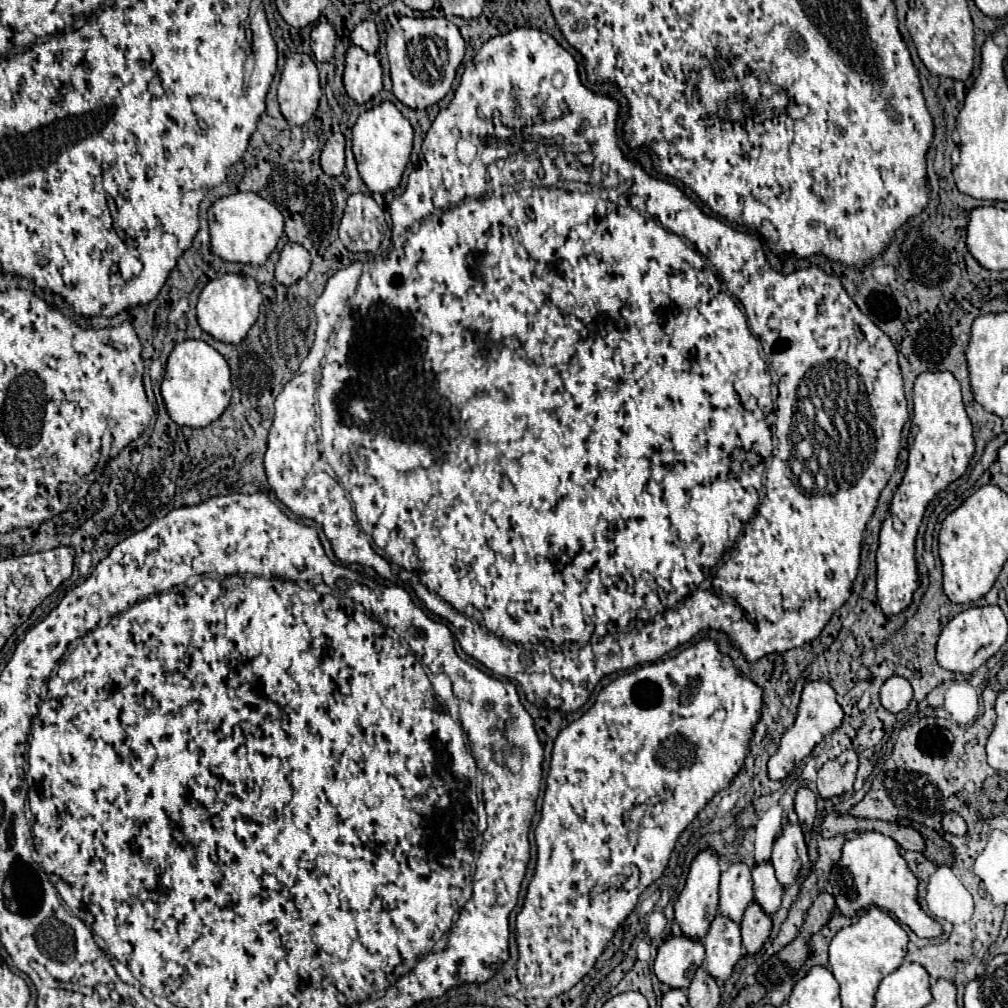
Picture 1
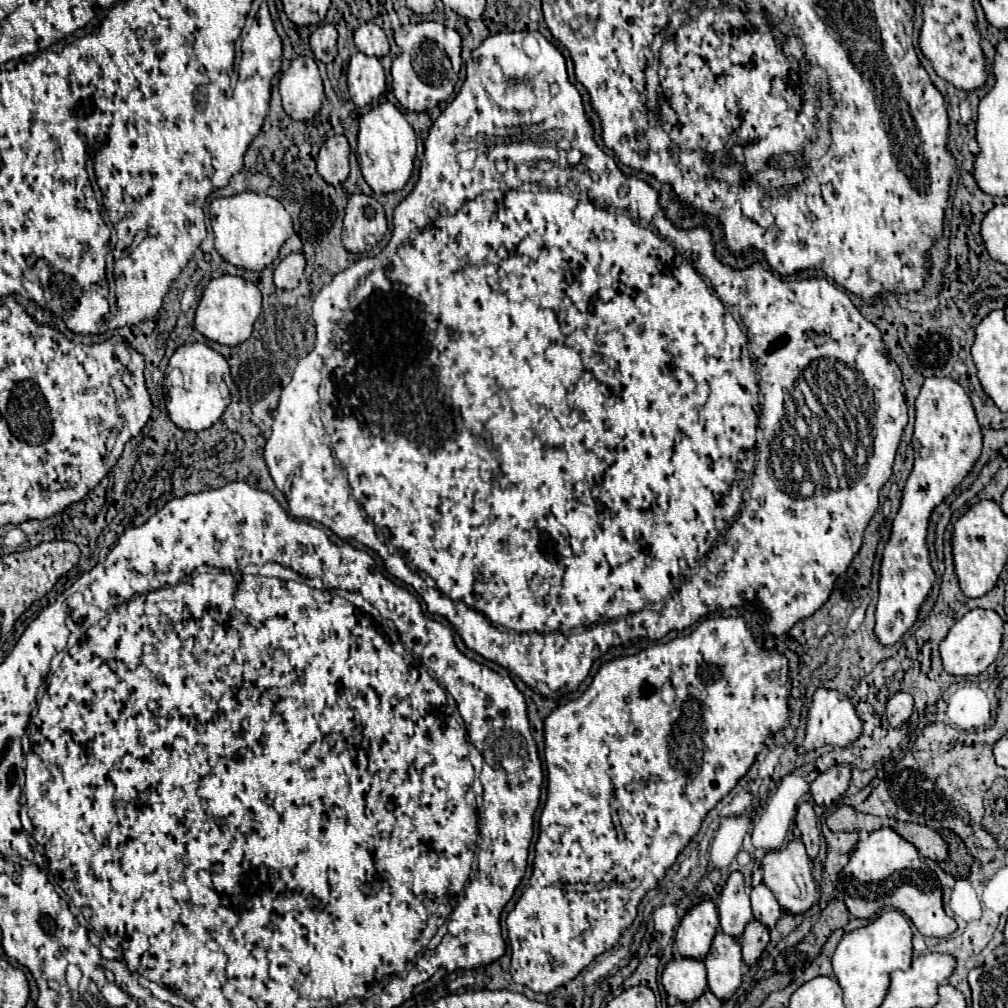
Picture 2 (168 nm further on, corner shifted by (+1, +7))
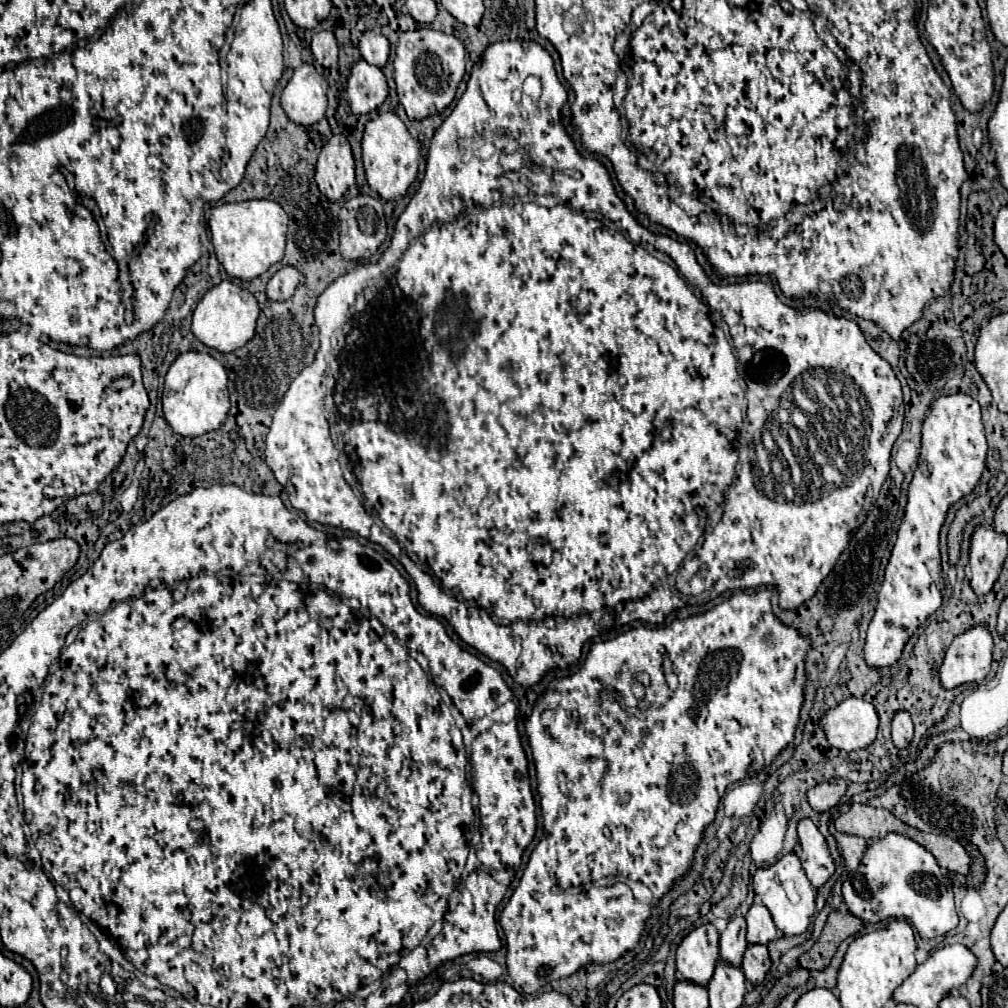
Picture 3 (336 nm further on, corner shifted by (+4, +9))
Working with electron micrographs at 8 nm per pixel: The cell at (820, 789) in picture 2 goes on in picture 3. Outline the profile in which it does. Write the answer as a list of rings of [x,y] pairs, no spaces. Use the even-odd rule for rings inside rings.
[[[831,779],[831,781],[819,783],[817,787],[809,789],[809,793],[807,793],[809,805],[813,811],[825,813],[841,801],[845,791],[847,791],[847,781],[843,781],[843,779]]]

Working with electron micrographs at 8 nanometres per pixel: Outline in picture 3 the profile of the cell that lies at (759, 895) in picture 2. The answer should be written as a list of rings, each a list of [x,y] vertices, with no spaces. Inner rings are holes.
[[[761,903],[751,905],[745,921],[747,921],[747,939],[751,945],[755,945],[755,943],[767,945],[769,941],[773,941],[777,937],[775,923],[765,905],[761,905]]]

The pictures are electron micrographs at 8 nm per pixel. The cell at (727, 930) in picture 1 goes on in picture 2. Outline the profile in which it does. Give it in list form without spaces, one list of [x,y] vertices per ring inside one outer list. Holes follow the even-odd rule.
[[[718,929],[712,947],[704,957],[704,965],[708,971],[708,989],[718,999],[728,999],[742,979],[742,951],[736,937],[728,937]]]

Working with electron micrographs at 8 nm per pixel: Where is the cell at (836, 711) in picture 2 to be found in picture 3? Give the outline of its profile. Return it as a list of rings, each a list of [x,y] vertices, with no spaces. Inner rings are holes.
[[[849,697],[835,709],[829,709],[821,719],[821,725],[829,743],[839,751],[849,753],[873,743],[879,727],[879,715],[869,701]]]

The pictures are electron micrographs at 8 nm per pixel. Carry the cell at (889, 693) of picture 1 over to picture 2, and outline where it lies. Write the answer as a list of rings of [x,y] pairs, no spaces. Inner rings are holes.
[[[904,691],[894,693],[894,695],[888,699],[888,703],[886,703],[886,717],[888,717],[890,725],[892,725],[892,727],[900,727],[900,725],[910,717],[912,705],[914,705],[912,695],[908,695],[908,693],[904,693]]]

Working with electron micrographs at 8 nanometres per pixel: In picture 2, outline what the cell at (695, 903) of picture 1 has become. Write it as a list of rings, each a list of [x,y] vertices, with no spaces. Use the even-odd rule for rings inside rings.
[[[704,899],[692,905],[682,917],[680,927],[676,929],[676,943],[680,955],[704,959],[718,927],[718,909],[712,899]]]

